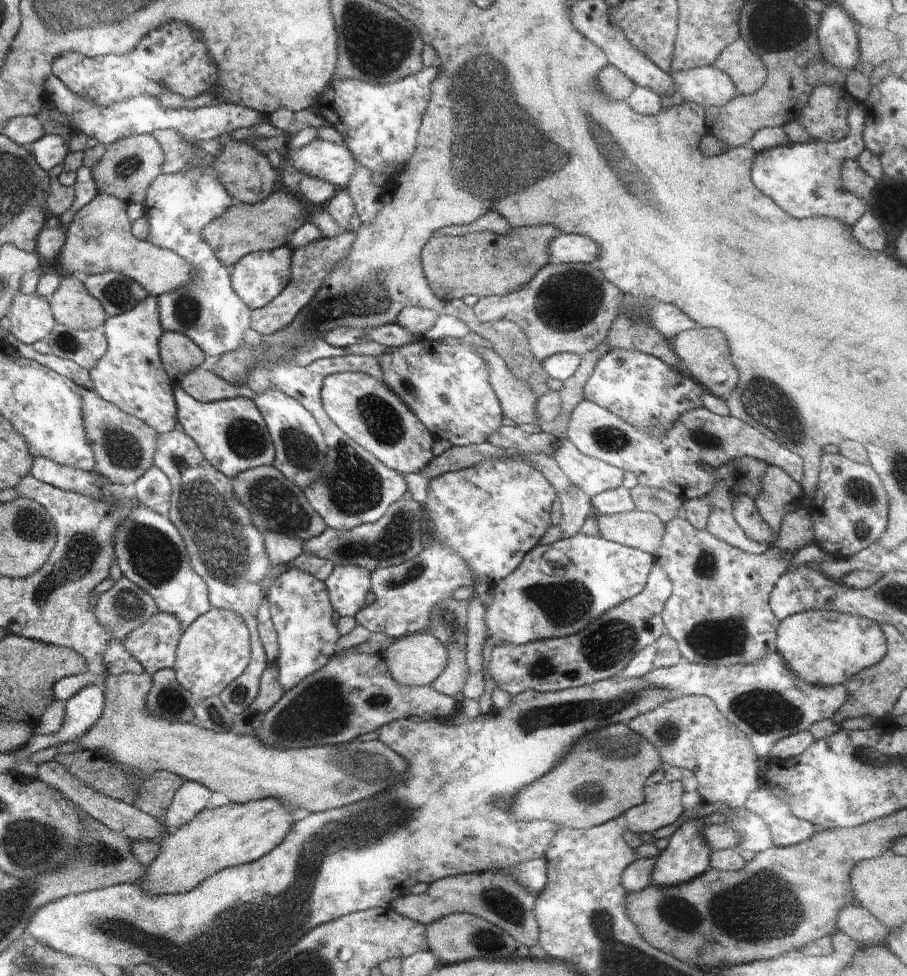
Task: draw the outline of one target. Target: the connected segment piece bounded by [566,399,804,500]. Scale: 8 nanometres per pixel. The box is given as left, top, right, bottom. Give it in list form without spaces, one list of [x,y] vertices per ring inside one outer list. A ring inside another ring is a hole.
[[[584,399],[572,410],[566,440],[586,456],[636,474],[640,486],[667,490],[682,500],[712,493],[716,486],[713,470],[743,456],[778,466],[799,485],[804,478],[804,461],[799,454],[787,446],[784,448],[783,444],[774,442],[742,420],[732,416],[716,416],[706,408],[694,408],[680,414],[671,432],[664,436],[648,436],[616,414]],[[702,466],[708,466],[709,471]]]

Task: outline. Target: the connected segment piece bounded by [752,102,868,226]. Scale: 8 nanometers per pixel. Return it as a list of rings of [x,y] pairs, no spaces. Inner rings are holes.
[[[855,102],[846,114],[848,124],[848,136],[844,140],[833,143],[825,143],[810,140],[804,144],[788,144],[782,148],[772,148],[766,152],[756,154],[754,166],[752,166],[752,182],[754,186],[772,198],[784,212],[788,212],[794,218],[808,218],[808,216],[830,216],[838,218],[844,224],[852,226],[866,210],[868,204],[858,200],[854,194],[844,190],[844,182],[840,174],[842,164],[846,160],[857,160],[862,152],[865,123],[864,105]],[[778,150],[778,158],[782,156],[782,174],[780,164],[774,160],[774,152]]]

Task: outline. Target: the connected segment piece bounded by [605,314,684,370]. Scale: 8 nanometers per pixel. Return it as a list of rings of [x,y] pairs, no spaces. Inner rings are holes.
[[[616,316],[608,334],[606,334],[606,344],[611,349],[639,350],[640,352],[655,356],[664,362],[670,364],[670,368],[684,368],[684,364],[678,360],[678,356],[672,352],[672,346],[666,338],[658,336],[654,328],[628,324],[628,316]]]

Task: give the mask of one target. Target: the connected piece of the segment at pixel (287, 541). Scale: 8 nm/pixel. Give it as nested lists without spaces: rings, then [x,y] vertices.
[[[262,532],[264,546],[274,566],[288,564],[304,552],[304,540],[290,538],[288,534],[278,534],[278,532]]]

